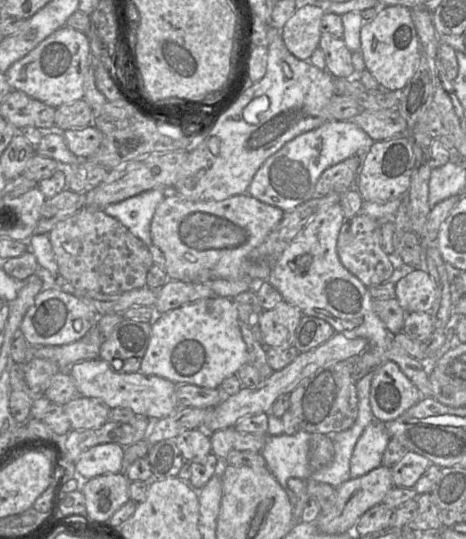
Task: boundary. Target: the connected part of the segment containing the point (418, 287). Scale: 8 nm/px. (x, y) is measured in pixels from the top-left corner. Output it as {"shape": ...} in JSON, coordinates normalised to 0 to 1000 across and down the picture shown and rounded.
{"shape":[[[891,499],[848,523],[848,553],[873,579],[921,579],[929,570],[940,531],[916,503]]]}

